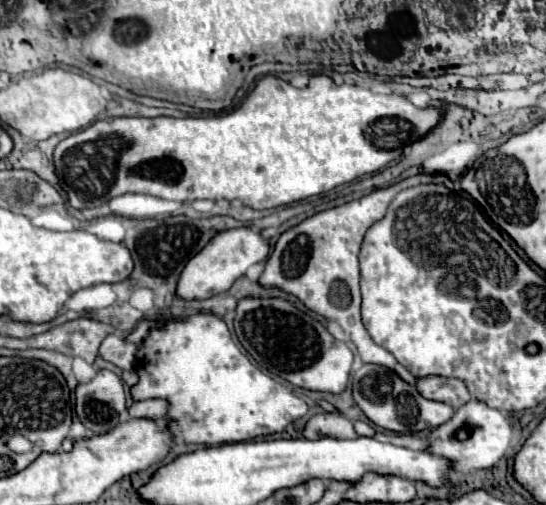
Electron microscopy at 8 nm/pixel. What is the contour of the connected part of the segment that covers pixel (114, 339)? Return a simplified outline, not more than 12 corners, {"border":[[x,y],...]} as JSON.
{"border":[[109,335],[99,355],[121,369],[133,369],[137,347]]}

